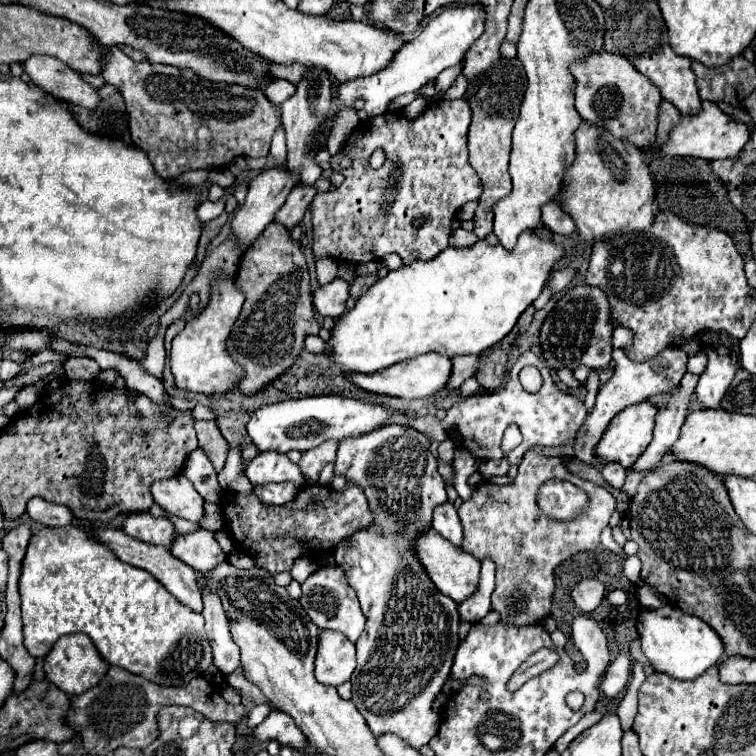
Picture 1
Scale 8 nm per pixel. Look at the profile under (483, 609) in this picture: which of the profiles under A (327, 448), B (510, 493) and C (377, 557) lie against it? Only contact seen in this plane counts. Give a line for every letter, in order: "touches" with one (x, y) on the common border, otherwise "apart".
A: apart
B: touches (495, 578)
C: touches (458, 612)

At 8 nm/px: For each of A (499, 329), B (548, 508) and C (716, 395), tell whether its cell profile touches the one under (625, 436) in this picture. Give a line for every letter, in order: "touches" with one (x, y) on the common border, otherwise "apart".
A: apart
B: apart
C: apart

